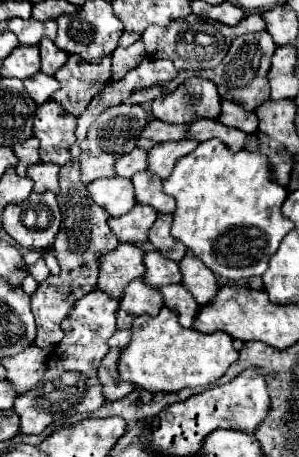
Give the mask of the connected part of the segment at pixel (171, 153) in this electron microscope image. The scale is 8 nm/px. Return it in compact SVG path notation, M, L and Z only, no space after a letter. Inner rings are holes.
M181 139L181 141L167 141L163 145L155 145L147 153L147 171L155 173L159 179L167 179L173 171L173 165L179 157L191 153L197 147L197 141L193 139Z

